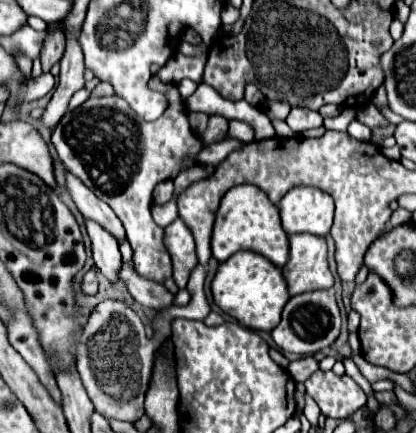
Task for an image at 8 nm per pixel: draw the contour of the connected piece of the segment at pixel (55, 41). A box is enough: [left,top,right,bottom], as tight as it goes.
[40,29,64,73]

